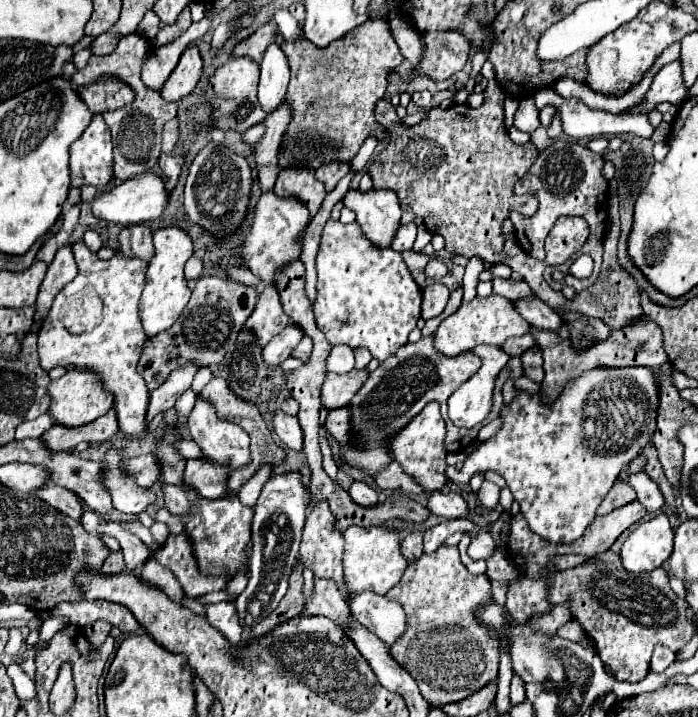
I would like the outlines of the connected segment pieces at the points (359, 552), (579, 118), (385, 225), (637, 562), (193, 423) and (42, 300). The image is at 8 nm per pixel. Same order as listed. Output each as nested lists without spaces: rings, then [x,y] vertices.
[[[349,526],[343,532],[345,538],[345,554],[343,554],[343,568],[345,568],[345,582],[349,582],[349,590],[363,592],[371,590],[377,594],[385,594],[395,586],[407,566],[405,556],[401,554],[401,540],[399,530],[387,526]]]
[[[545,88],[545,90],[539,90],[535,96],[535,106],[541,110],[543,106],[551,104],[557,112],[559,112],[559,118],[561,118],[562,129],[569,138],[575,138],[575,140],[581,140],[581,138],[595,138],[595,136],[603,136],[603,134],[623,134],[623,132],[631,132],[631,134],[637,134],[637,136],[643,136],[643,138],[651,138],[653,134],[653,128],[649,126],[649,120],[647,116],[639,114],[639,116],[619,116],[619,114],[611,114],[611,112],[605,112],[605,110],[593,110],[593,108],[587,108],[579,98],[563,98],[559,96],[553,88]]]
[[[347,190],[345,206],[355,212],[357,224],[373,244],[389,248],[401,220],[401,204],[393,190]]]
[[[663,512],[647,522],[641,522],[621,548],[625,570],[639,574],[659,568],[671,556],[673,538],[673,526],[669,522],[669,516]]]
[[[205,366],[197,372],[197,378],[193,380],[193,392],[197,396],[197,402],[195,402],[195,408],[191,410],[189,414],[189,432],[191,432],[191,438],[201,446],[203,454],[211,460],[217,460],[217,462],[227,462],[233,470],[239,468],[239,466],[245,466],[249,462],[249,434],[239,428],[235,422],[225,422],[221,418],[217,418],[215,414],[215,408],[211,402],[207,402],[205,398],[201,398],[201,390],[213,380],[213,372]]]
[[[71,244],[61,246],[55,260],[48,266],[43,284],[39,288],[39,296],[37,296],[37,304],[35,304],[39,320],[45,320],[49,316],[49,310],[51,310],[55,296],[75,276],[77,276],[77,264],[75,264],[75,258],[73,258]]]

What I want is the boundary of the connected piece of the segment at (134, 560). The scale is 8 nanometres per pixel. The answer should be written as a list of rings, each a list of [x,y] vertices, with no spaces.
[[[109,522],[107,526],[101,526],[99,534],[109,534],[109,536],[119,540],[121,550],[125,554],[125,570],[141,572],[141,568],[145,566],[145,562],[151,556],[151,548],[147,544],[143,544],[137,536],[129,534],[127,530],[121,530],[121,526],[115,524],[115,522]]]

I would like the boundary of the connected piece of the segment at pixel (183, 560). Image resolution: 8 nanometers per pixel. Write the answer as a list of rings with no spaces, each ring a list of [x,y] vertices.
[[[183,532],[175,536],[171,534],[161,546],[161,550],[155,550],[153,556],[161,566],[169,568],[175,574],[185,596],[189,598],[197,598],[207,592],[223,590],[227,584],[227,578],[205,578],[203,574],[199,574],[197,564],[193,562],[189,540]]]

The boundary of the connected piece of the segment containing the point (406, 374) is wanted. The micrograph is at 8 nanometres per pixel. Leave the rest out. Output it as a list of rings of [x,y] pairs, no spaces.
[[[427,336],[415,344],[407,342],[405,346],[401,346],[395,354],[383,360],[375,372],[371,372],[371,378],[365,382],[365,386],[355,394],[351,402],[353,430],[361,438],[359,450],[351,452],[347,448],[341,448],[345,460],[353,466],[363,468],[367,476],[373,476],[377,470],[391,462],[389,454],[385,454],[385,444],[389,436],[397,432],[401,426],[405,426],[405,422],[409,422],[413,414],[419,414],[419,410],[431,400],[437,400],[441,404],[441,414],[447,422],[447,452],[463,452],[477,438],[477,432],[483,424],[477,424],[471,430],[453,426],[453,422],[449,422],[447,418],[447,398],[459,388],[461,382],[469,380],[479,368],[481,358],[471,352],[465,352],[465,356],[455,358],[441,354],[435,348],[435,336]]]

